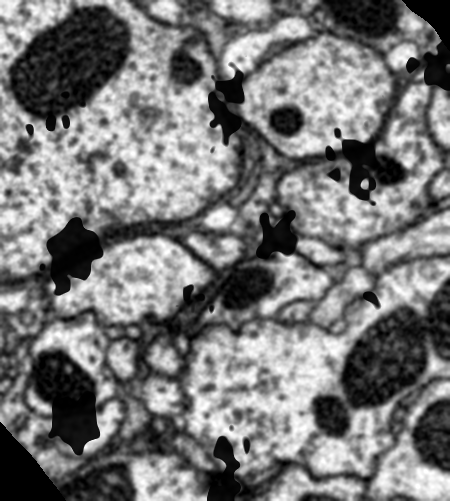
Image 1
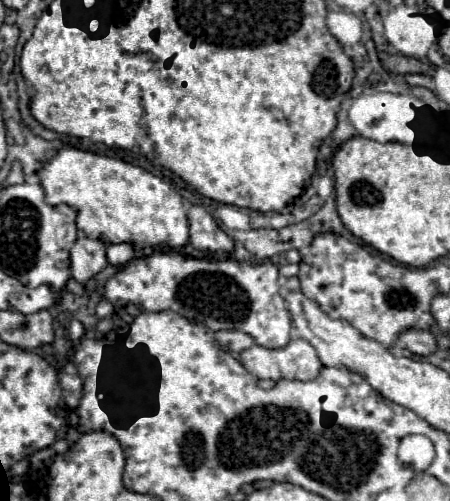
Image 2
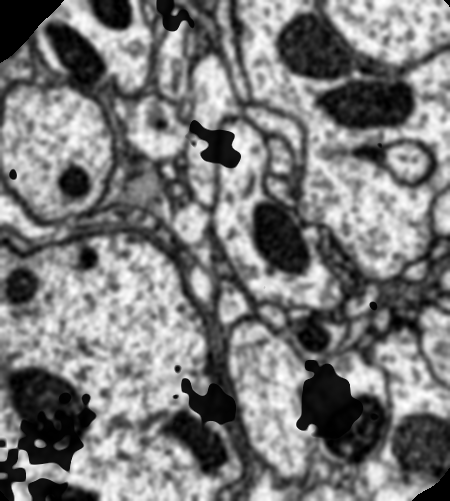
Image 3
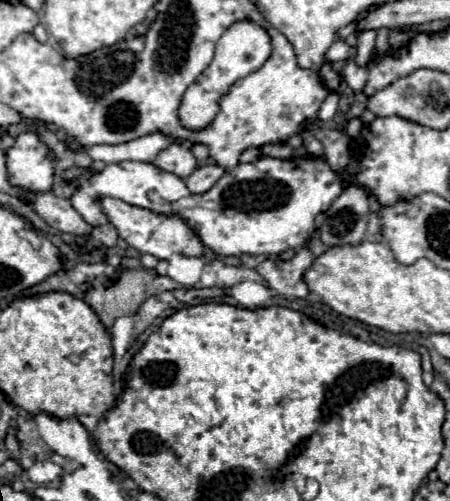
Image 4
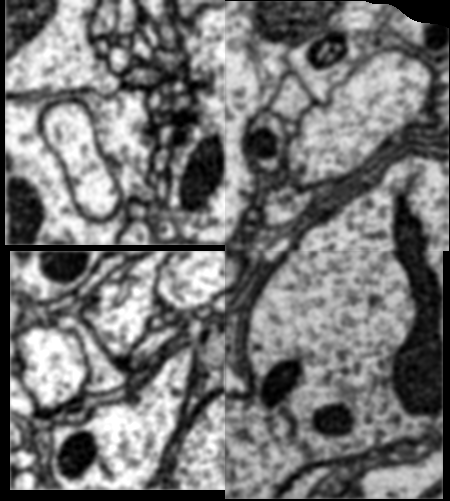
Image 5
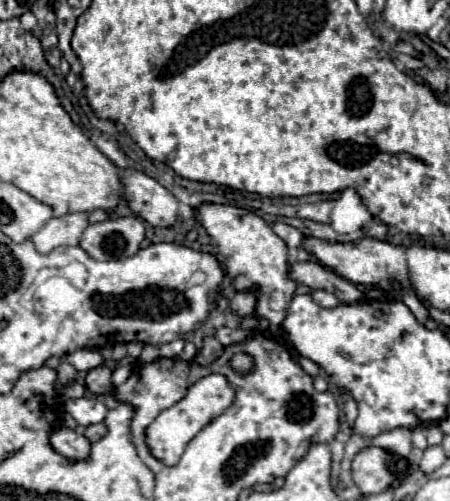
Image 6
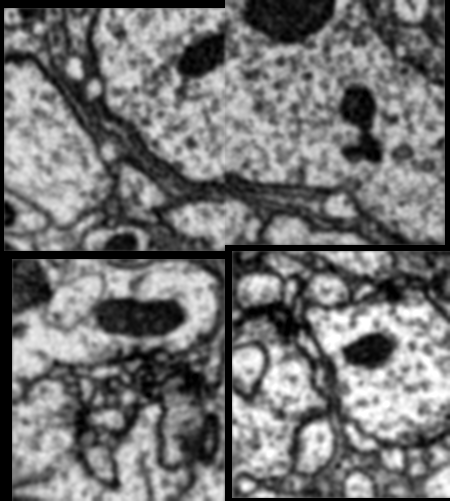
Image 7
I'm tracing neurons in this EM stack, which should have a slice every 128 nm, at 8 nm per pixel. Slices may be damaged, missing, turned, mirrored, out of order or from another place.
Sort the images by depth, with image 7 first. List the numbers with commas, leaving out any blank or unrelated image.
7, 6, 5, 4, 3, 2, 1

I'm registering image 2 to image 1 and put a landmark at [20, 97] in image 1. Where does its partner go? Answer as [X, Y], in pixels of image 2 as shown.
[175, 0]

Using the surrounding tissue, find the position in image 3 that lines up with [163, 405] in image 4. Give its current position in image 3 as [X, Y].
[60, 275]

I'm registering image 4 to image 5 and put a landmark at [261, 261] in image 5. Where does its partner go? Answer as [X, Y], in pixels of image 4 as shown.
[236, 295]

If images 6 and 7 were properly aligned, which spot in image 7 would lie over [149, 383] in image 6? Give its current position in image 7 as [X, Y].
[161, 391]

